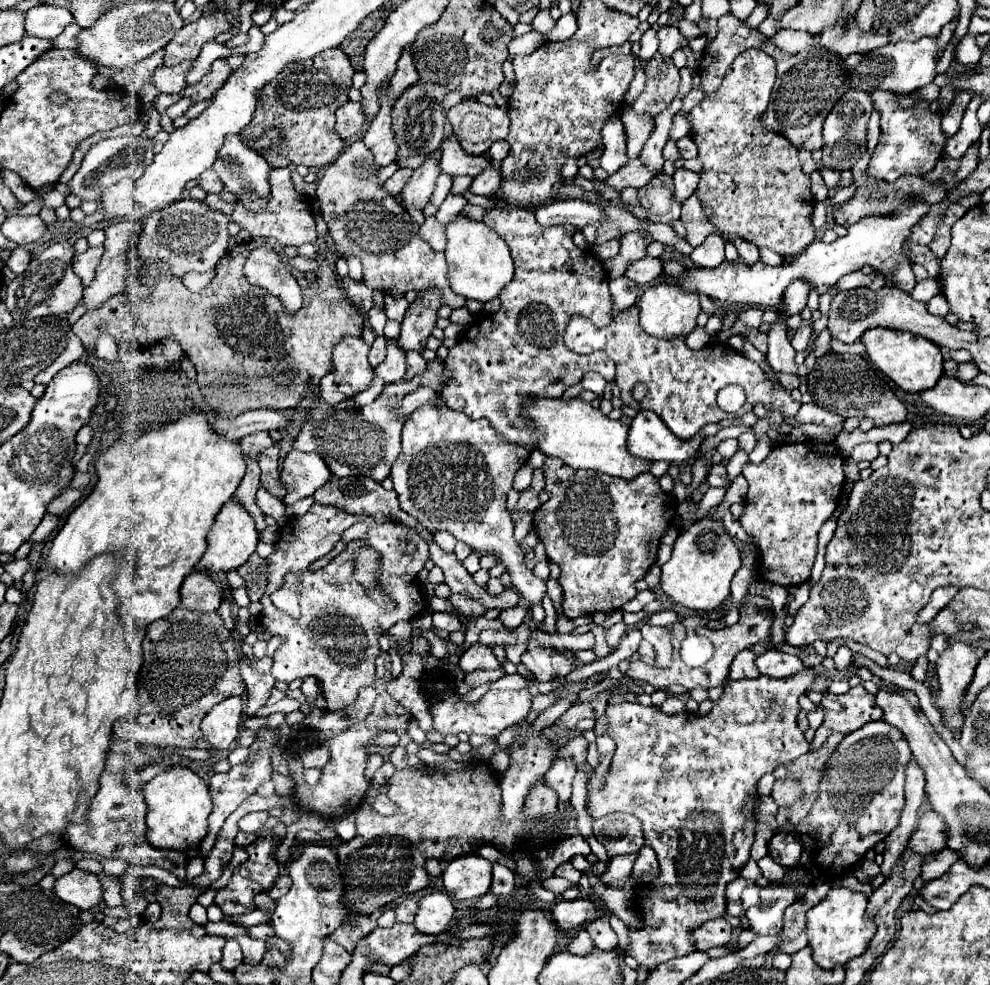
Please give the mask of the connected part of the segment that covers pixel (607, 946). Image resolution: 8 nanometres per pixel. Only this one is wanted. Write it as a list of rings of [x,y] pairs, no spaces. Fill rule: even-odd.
[[[601,916],[593,922],[589,922],[585,926],[585,930],[589,932],[591,939],[599,950],[613,950],[617,946],[617,934],[609,924],[609,916]]]

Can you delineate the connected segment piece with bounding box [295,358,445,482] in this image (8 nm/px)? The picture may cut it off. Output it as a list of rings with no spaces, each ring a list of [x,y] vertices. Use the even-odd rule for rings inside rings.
[[[435,358],[427,364],[427,370],[413,376],[411,380],[399,380],[385,384],[383,392],[373,400],[369,406],[355,406],[355,400],[343,400],[337,406],[327,404],[325,400],[317,398],[313,406],[307,410],[307,420],[301,426],[301,432],[295,440],[295,448],[301,452],[317,452],[325,464],[329,466],[331,474],[337,478],[349,478],[349,476],[367,476],[375,482],[383,482],[391,474],[391,466],[397,460],[401,452],[401,428],[405,424],[405,416],[399,418],[397,408],[401,400],[417,390],[417,388],[433,388],[435,392],[441,392],[445,378],[445,362],[441,358]]]

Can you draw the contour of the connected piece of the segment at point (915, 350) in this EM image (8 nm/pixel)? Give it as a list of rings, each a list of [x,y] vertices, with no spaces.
[[[873,328],[861,336],[861,342],[865,344],[873,364],[905,392],[920,393],[929,390],[943,376],[941,350],[923,336],[913,336],[909,332],[899,332],[891,328]]]

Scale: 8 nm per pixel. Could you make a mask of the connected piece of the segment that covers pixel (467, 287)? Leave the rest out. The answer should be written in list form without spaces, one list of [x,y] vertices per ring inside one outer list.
[[[455,216],[455,220],[445,228],[447,234],[447,264],[449,264],[449,284],[455,294],[467,300],[489,302],[511,282],[513,260],[507,244],[489,226],[469,220],[465,216]]]

